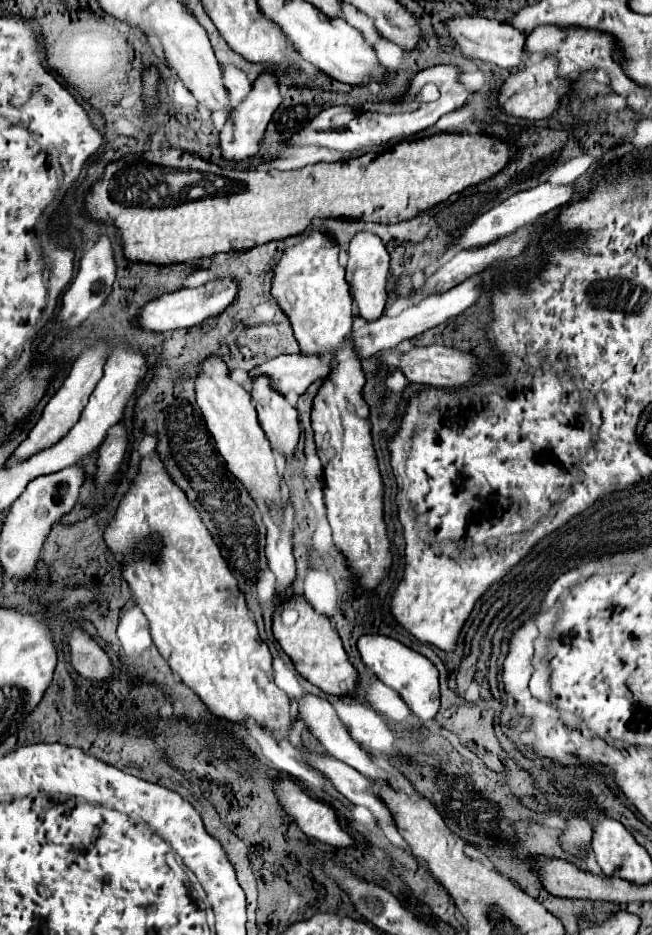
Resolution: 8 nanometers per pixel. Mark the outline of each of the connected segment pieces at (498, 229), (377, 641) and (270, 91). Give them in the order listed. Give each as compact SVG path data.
M540 184L532 190L524 190L524 192L518 192L514 196L510 196L508 200L504 200L502 204L494 206L492 210L488 210L486 214L482 214L480 218L476 218L460 238L456 238L454 242L450 242L448 248L460 248L460 250L472 250L472 248L482 248L486 244L492 244L528 224L532 224L534 220L538 220L540 216L548 214L550 210L554 208L560 208L564 204L568 204L572 200L572 186L558 186L558 188L552 188L548 184Z
M366 634L360 636L356 642L362 662L390 688L394 688L410 712L418 720L432 720L440 708L440 690L438 690L438 670L436 666L422 654L410 650L408 646L380 634Z
M264 70L252 84L252 90L248 96L230 112L226 118L224 128L220 130L220 146L222 146L222 156L228 160L244 160L248 156L254 156L260 148L260 140L264 136L264 130L274 114L274 110L280 106L282 94L280 94L280 84L276 80L274 72Z

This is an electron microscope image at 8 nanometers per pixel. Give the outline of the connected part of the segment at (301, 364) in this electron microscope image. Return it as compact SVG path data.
M304 352L286 354L252 370L250 378L258 374L268 374L274 380L274 388L278 388L282 394L300 396L312 382L324 380L332 372L332 358L332 352L320 356Z

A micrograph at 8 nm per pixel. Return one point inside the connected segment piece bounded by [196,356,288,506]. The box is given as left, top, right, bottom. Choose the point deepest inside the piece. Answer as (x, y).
(229, 413)

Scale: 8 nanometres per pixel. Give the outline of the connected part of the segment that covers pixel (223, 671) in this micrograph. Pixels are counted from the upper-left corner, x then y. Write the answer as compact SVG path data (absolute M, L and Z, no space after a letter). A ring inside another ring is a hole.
M158 452L142 456L140 470L130 482L130 490L122 496L116 514L106 524L104 542L118 560L122 568L122 578L128 582L136 604L142 608L150 622L152 642L166 658L172 672L176 672L180 680L200 696L200 700L214 716L232 722L254 718L268 730L278 730L282 738L288 738L288 730L292 724L290 698L274 684L272 654L258 636L258 628L246 608L244 594L238 590L236 578L228 570L220 548L212 540L198 510L172 482ZM140 544L148 546L148 552L138 552Z

